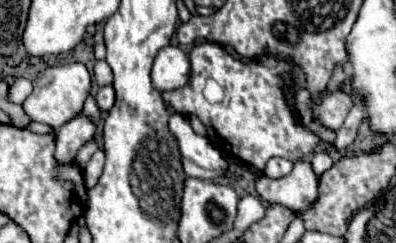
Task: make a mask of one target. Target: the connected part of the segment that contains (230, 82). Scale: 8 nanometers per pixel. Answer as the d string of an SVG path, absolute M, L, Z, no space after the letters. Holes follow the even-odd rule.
M206 42L194 46L190 52L188 84L184 88L164 92L162 98L182 116L198 116L206 126L210 142L220 152L234 154L256 172L264 172L264 166L270 158L282 156L296 162L312 154L320 142L318 136L294 120L294 114L282 94L282 72L292 74L292 66L288 62L276 60L274 56L262 56L258 64L242 64L240 60L234 60L222 46ZM210 78L224 88L224 98L214 104L202 94L206 80Z

